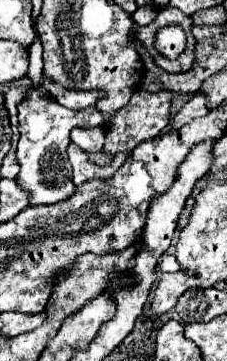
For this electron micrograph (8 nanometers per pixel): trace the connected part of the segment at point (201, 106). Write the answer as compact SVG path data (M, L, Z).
M197 92L197 94L179 110L179 114L171 120L171 128L179 128L179 126L187 124L189 120L195 120L199 114L207 114L209 110L211 110L211 108L207 106L205 94Z

